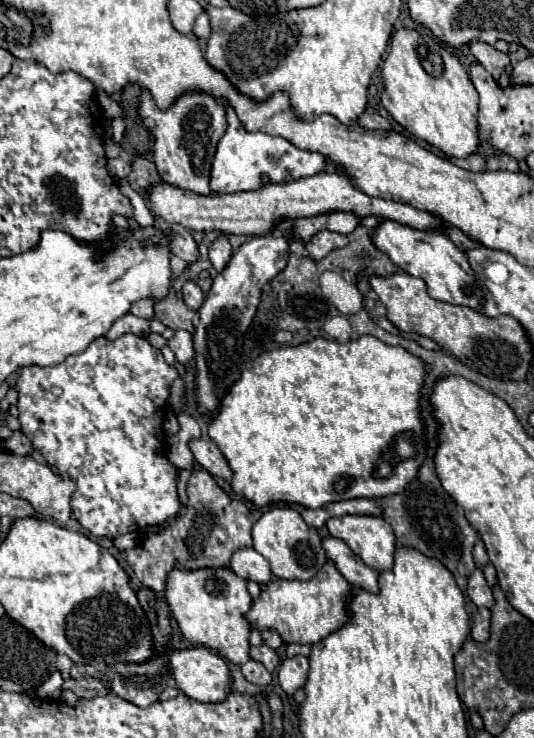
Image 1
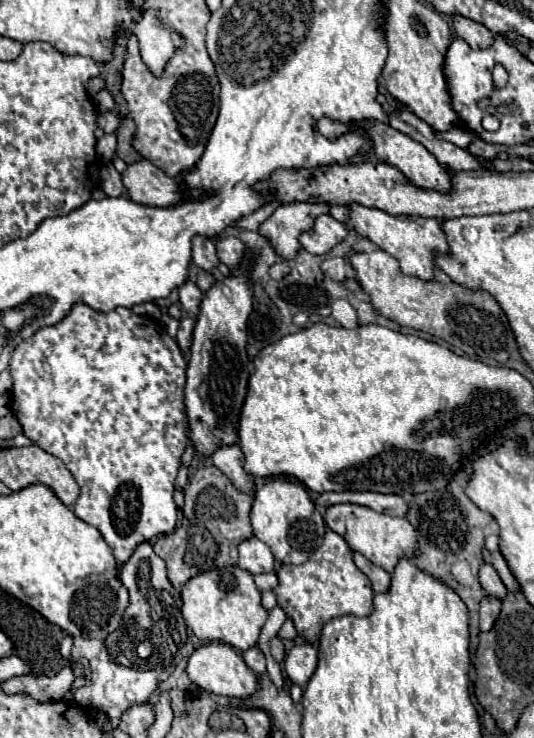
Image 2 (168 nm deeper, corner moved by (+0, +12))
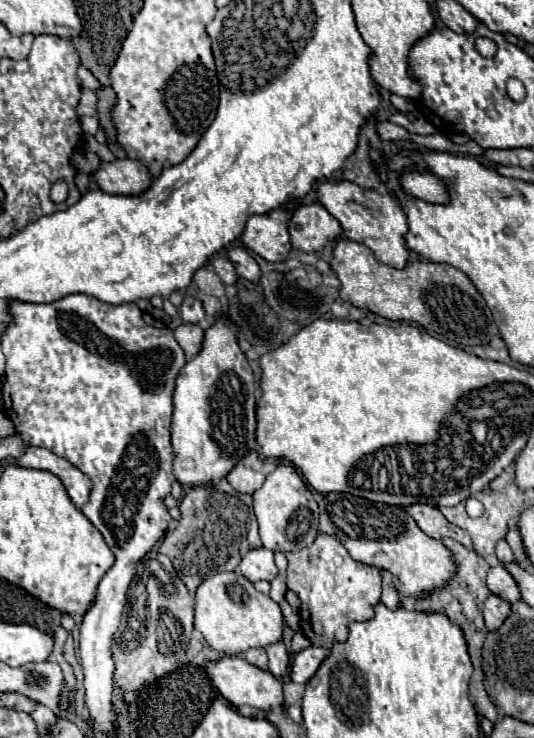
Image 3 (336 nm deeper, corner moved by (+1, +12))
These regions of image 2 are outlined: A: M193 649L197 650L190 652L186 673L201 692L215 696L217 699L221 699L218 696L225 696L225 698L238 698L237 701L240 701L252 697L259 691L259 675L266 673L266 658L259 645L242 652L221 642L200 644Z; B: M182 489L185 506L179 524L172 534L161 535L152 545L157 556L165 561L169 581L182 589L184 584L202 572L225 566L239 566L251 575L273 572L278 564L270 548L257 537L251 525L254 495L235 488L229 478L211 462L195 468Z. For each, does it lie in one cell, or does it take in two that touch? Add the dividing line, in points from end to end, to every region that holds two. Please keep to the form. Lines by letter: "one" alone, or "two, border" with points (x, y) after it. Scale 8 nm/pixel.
A: two, border (241, 652), (244, 662), (258, 676)
B: two, border (253, 537), (245, 539), (237, 547), (237, 564)

